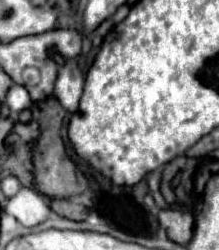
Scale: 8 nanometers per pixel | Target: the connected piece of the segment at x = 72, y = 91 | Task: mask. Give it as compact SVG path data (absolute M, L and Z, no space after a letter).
M70 59L66 61L66 65L58 69L54 95L68 113L76 113L82 91L84 91L84 73L76 67L76 59Z

